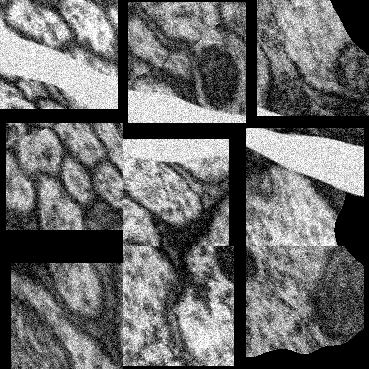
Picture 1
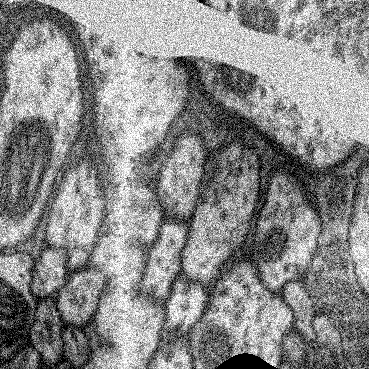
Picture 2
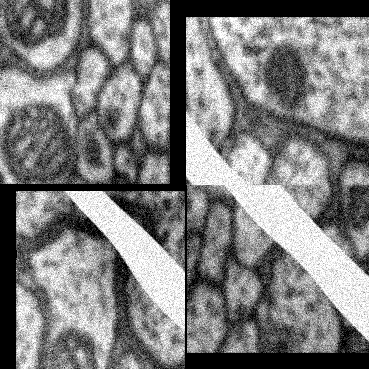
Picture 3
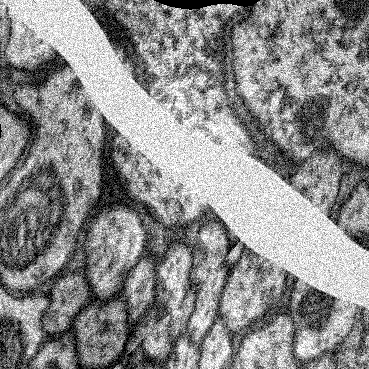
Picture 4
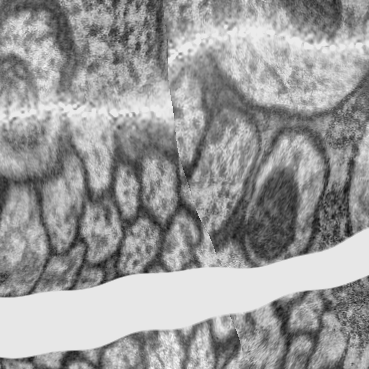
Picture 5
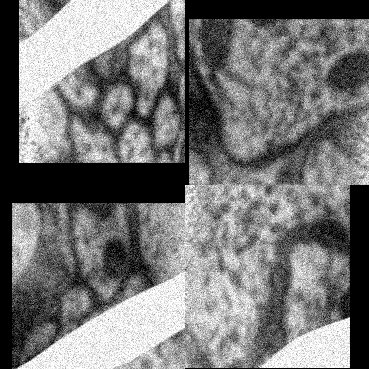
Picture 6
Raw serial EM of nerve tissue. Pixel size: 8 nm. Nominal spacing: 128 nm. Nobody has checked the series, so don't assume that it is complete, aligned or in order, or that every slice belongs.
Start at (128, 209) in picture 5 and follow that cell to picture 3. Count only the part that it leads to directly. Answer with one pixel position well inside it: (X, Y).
(145, 52)

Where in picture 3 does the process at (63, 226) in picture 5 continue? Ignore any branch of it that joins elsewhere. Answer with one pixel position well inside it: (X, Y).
(94, 70)

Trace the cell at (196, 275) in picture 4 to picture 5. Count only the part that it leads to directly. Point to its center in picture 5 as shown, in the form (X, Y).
(183, 113)

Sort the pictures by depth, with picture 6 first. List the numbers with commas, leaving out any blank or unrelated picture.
6, 2, 3, 4, 1, 5

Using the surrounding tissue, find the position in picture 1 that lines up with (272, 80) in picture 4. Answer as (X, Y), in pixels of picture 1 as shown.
(215, 310)

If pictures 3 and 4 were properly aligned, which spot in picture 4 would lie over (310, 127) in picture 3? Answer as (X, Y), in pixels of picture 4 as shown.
(336, 148)

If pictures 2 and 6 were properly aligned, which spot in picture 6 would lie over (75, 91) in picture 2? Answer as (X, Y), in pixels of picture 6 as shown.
(289, 286)

